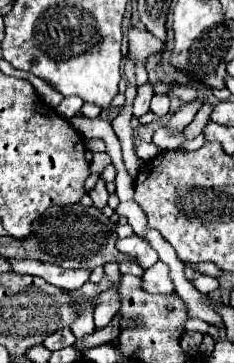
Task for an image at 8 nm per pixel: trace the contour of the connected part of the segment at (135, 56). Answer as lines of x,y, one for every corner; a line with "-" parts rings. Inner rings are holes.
136,26
128,28
128,56
134,60
136,64
136,86
144,86
148,82
148,74
146,74
146,58
154,52
160,52
164,48
164,44
154,38
148,30
140,30

